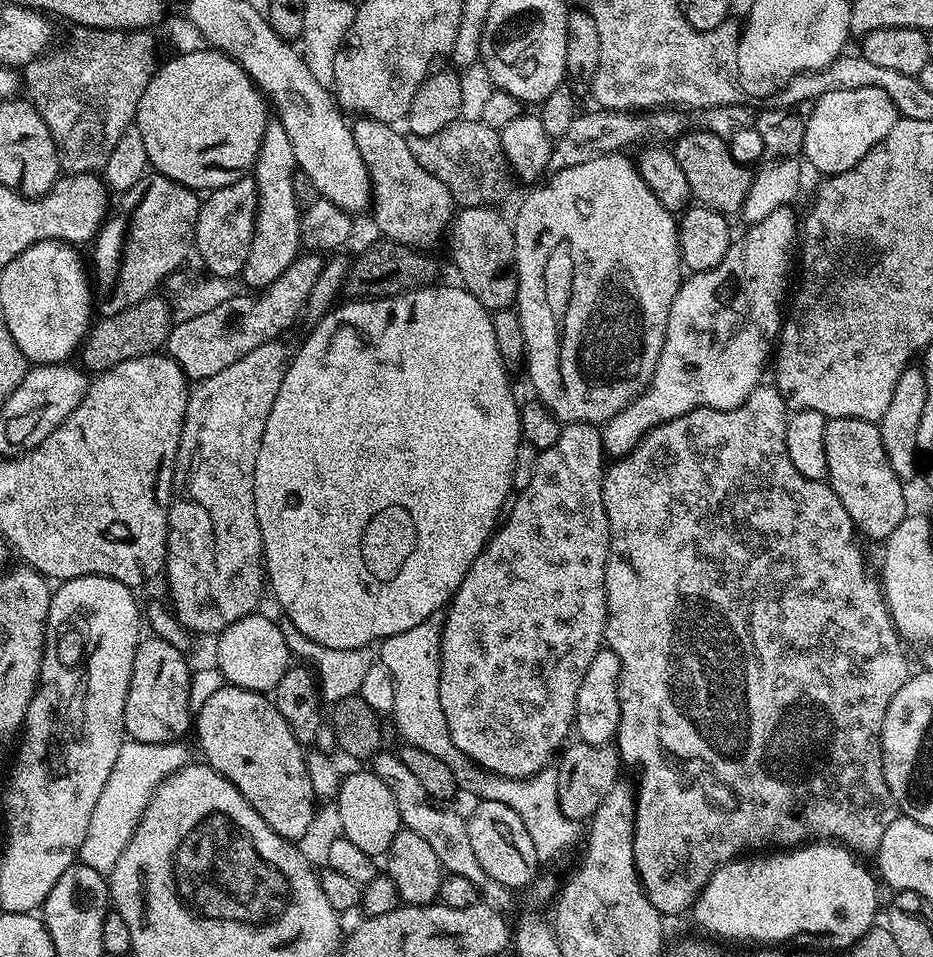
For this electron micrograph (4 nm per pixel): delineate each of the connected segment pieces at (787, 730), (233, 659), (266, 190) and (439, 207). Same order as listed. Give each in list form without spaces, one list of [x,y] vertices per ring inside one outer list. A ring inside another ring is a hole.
[[[761,382],[752,391],[750,398],[746,398],[746,402],[742,402],[742,406],[730,410],[695,408],[678,418],[667,420],[665,424],[656,425],[625,456],[609,463],[604,473],[604,509],[610,526],[610,554],[606,562],[608,617],[604,631],[604,644],[610,650],[614,650],[614,654],[618,654],[620,659],[620,681],[618,682],[620,721],[614,747],[619,752],[621,761],[627,767],[629,764],[632,768],[640,768],[640,788],[638,784],[635,789],[634,866],[640,884],[644,887],[646,898],[650,898],[650,906],[654,906],[654,910],[658,910],[660,915],[665,918],[676,916],[679,912],[687,913],[697,896],[700,895],[701,890],[706,886],[706,882],[720,865],[729,864],[731,860],[743,857],[753,850],[764,850],[769,846],[799,846],[818,840],[831,840],[852,849],[861,857],[875,857],[878,846],[882,842],[882,834],[886,834],[890,822],[894,822],[898,815],[894,794],[890,794],[890,786],[886,786],[880,735],[882,734],[882,722],[886,722],[886,710],[890,706],[890,702],[894,702],[894,694],[898,694],[898,690],[902,690],[902,686],[910,675],[908,660],[904,657],[905,645],[902,643],[900,633],[897,632],[892,616],[888,612],[888,604],[884,600],[884,594],[877,577],[875,580],[868,573],[867,566],[864,565],[864,556],[860,553],[859,546],[856,545],[857,537],[854,535],[854,525],[850,514],[846,514],[846,506],[842,506],[838,494],[834,494],[834,490],[827,482],[802,478],[802,474],[798,474],[798,470],[794,470],[794,462],[790,462],[790,458],[786,454],[786,426],[789,415],[790,409],[785,404],[780,391],[776,389],[775,383]]]
[[[260,615],[238,618],[238,622],[226,626],[226,630],[219,633],[215,641],[216,664],[231,687],[268,694],[276,689],[282,674],[286,674],[290,667],[290,653],[277,621],[273,617]]]
[[[272,118],[265,123],[264,133],[260,139],[260,149],[256,151],[256,166],[254,179],[256,181],[256,221],[254,222],[254,236],[250,242],[250,254],[246,254],[246,266],[242,273],[252,290],[263,290],[290,262],[301,255],[302,245],[300,243],[300,218],[302,209],[296,203],[294,194],[294,173],[297,171],[296,159],[294,158],[294,146],[290,146],[290,137],[286,130],[280,125],[279,120]]]
[[[356,118],[351,121],[352,133],[354,134],[354,142],[358,146],[358,154],[362,154],[362,162],[366,164],[368,177],[372,183],[372,202],[370,205],[370,213],[372,212],[372,220],[376,223],[376,228],[380,231],[379,235],[386,240],[392,240],[395,244],[408,244],[411,248],[421,250],[431,249],[431,244],[441,243],[442,237],[447,233],[454,215],[454,201],[450,190],[446,190],[446,186],[442,186],[442,182],[438,182],[438,178],[434,178],[434,174],[430,174],[430,170],[426,170],[422,166],[418,166],[418,158],[414,158],[414,154],[408,145],[408,136],[403,131],[399,132],[399,127],[387,124],[381,120],[370,120],[367,118]]]

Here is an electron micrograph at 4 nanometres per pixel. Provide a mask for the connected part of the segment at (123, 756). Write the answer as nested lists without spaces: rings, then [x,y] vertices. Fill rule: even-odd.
[[[125,739],[118,750],[114,770],[110,770],[110,778],[106,778],[106,786],[102,786],[102,795],[94,806],[94,814],[90,814],[90,826],[86,830],[86,838],[82,838],[79,863],[90,866],[90,870],[98,870],[105,874],[112,872],[114,862],[122,858],[122,850],[126,850],[158,786],[167,776],[186,767],[188,763],[190,756],[184,742],[155,744]]]

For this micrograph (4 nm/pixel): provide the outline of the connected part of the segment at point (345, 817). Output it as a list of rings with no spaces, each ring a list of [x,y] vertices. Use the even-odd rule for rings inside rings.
[[[370,770],[352,772],[340,781],[340,792],[334,799],[336,816],[340,819],[343,839],[354,842],[358,850],[373,858],[383,857],[390,850],[390,842],[394,842],[394,834],[402,827],[398,814],[398,802],[394,802],[394,794],[390,794],[390,786],[382,782]]]

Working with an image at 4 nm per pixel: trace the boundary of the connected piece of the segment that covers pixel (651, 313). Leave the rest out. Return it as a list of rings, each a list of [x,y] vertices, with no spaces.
[[[619,151],[612,152],[608,155],[596,156],[592,161],[582,162],[578,166],[570,166],[569,169],[562,169],[559,172],[553,172],[543,182],[537,183],[531,189],[532,192],[520,204],[520,209],[516,212],[516,220],[514,216],[514,242],[516,243],[516,302],[514,311],[520,317],[522,322],[522,338],[526,338],[526,350],[524,351],[524,364],[528,368],[528,380],[532,383],[535,399],[541,400],[547,408],[556,415],[561,425],[566,424],[595,424],[603,426],[620,413],[625,406],[633,400],[638,393],[644,391],[644,387],[650,382],[650,378],[654,374],[654,370],[658,366],[658,358],[662,354],[662,342],[666,338],[666,322],[670,318],[670,306],[674,302],[674,298],[678,294],[682,283],[682,261],[680,258],[680,234],[678,231],[677,217],[670,210],[666,210],[666,206],[662,206],[662,202],[658,202],[658,198],[654,198],[654,190],[650,190],[650,186],[646,186],[646,182],[642,182],[642,174],[638,174],[633,157],[628,154],[621,154]]]

